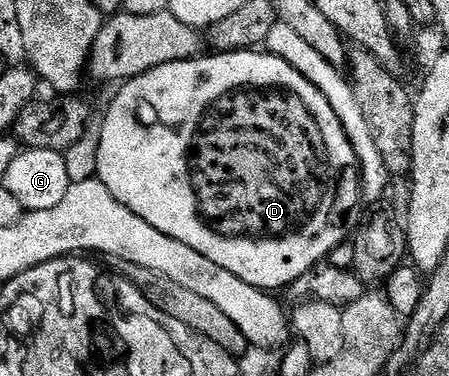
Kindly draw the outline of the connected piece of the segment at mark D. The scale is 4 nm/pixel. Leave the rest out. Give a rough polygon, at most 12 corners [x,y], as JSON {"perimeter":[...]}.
{"perimeter":[[263,49],[126,80],[97,178],[268,293],[344,242],[360,161]]}

